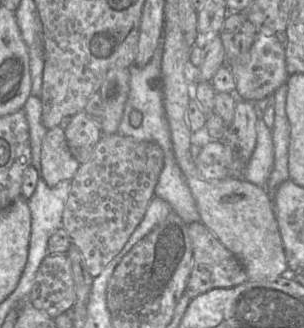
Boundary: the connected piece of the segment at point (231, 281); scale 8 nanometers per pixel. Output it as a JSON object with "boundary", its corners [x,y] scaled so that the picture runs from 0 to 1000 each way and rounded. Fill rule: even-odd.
{"boundary":[[[635,677],[622,683],[618,713],[632,738],[635,805],[609,878],[609,896],[625,912],[704,878],[770,875],[819,854],[789,796],[664,677]]]}

